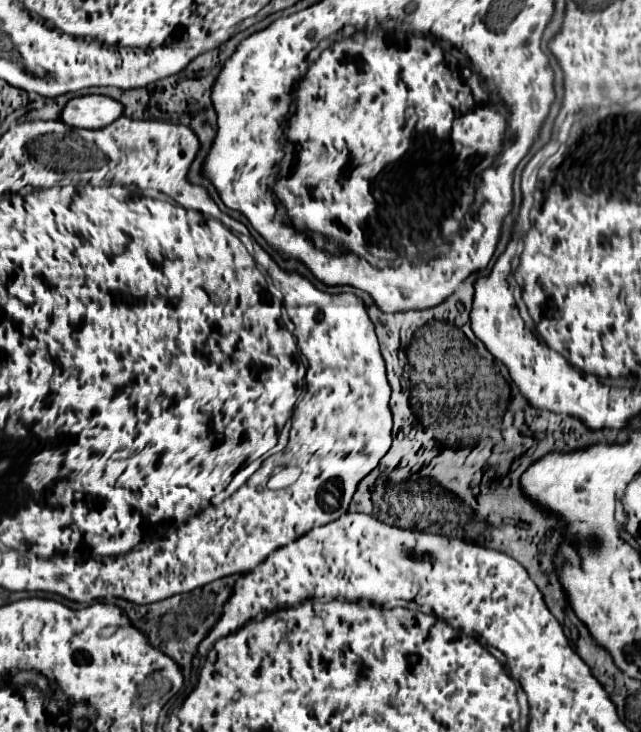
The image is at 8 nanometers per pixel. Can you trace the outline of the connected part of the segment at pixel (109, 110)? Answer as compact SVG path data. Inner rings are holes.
M86 95L76 97L66 103L60 113L62 123L80 129L100 129L116 121L124 113L124 107L104 95Z

